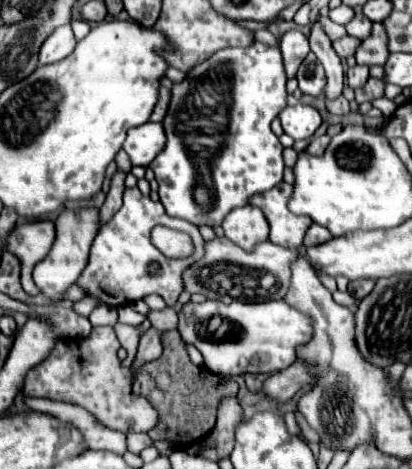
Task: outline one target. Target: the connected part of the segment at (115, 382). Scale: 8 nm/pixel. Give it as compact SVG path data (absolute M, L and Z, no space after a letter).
M94 327L86 339L58 339L50 357L26 373L24 397L42 397L82 405L96 421L122 433L148 433L158 425L158 411L152 403L132 393L132 373L118 359L120 341L112 327Z

